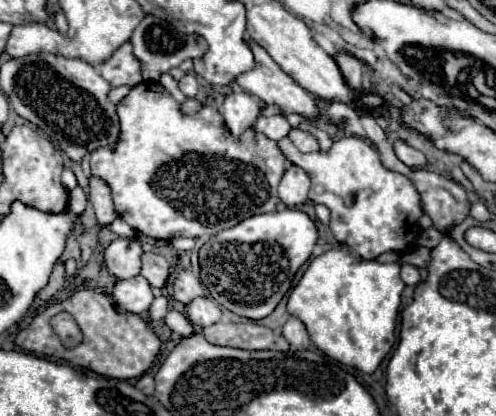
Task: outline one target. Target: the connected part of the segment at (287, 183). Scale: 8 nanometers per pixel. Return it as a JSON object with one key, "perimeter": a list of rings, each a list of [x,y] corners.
{"perimeter":[[[291,166],[279,184],[279,198],[289,208],[293,208],[307,200],[307,192],[309,192],[309,176],[301,168]]]}

